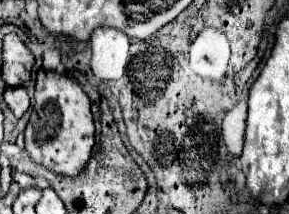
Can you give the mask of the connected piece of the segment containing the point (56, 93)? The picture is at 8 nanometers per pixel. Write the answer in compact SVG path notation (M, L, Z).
M38 69L36 73L36 103L32 119L26 129L26 151L30 157L56 169L60 175L78 175L92 155L94 145L94 121L90 113L90 99L74 77L60 75L56 71Z

